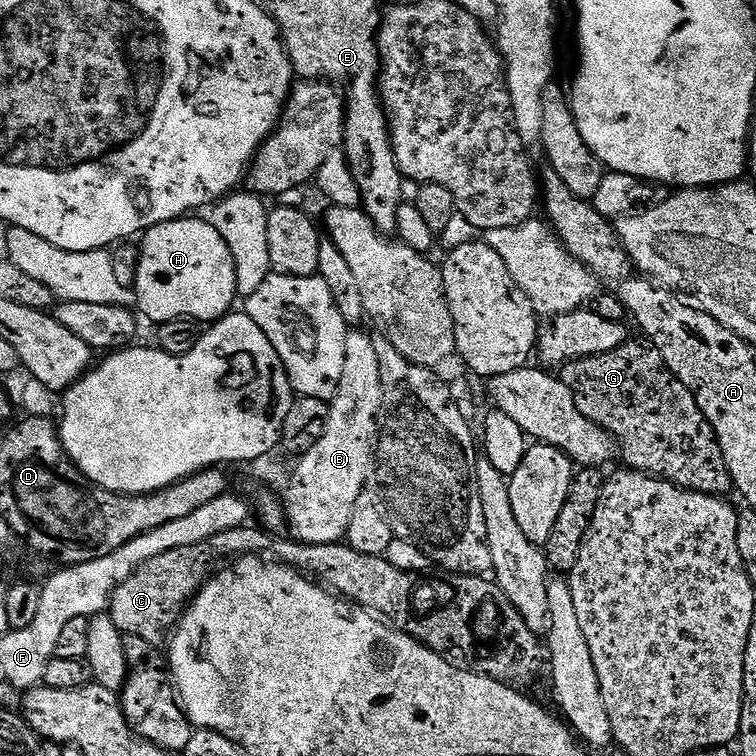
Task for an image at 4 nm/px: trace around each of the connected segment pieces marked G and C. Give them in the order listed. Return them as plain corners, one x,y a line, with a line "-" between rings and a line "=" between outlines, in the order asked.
629,342
613,352
571,360
559,369
558,375
566,386
570,386
578,402
578,410
613,436
622,456
624,452
624,460
628,463
625,465
631,471
646,472
669,480
680,488
690,488
711,496
723,497
728,494
724,492
733,491
732,474
724,461
724,451
710,422
702,414
695,394
678,382
656,348
644,342
=
252,527
226,530
197,544
166,550
166,554
158,554
158,558
150,558
150,562
142,562
142,566
138,566
138,570
114,590
107,610
114,626
118,626
125,636
163,645
208,580
225,566
243,557
263,553
263,548
271,546
273,537
259,527

